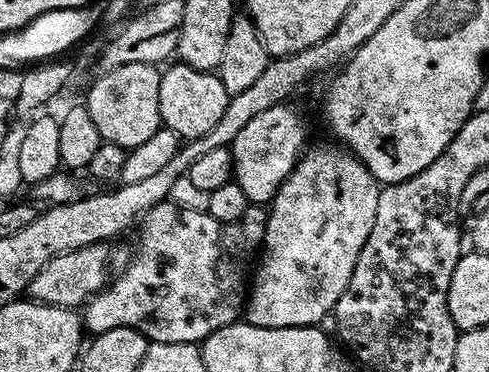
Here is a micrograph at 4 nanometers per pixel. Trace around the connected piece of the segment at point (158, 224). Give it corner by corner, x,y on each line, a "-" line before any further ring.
171,199
163,200
161,204
154,206
145,214
138,224
138,233
140,232
140,257
137,260
130,261
117,276
115,273
111,277
110,282
105,284
104,289
97,296
93,296
87,304
83,305
82,324
89,333
95,334
105,332
106,330
114,330
115,328
133,328
141,332
153,344
199,345
207,336
214,334
214,330
235,324
241,319
242,313
246,308
246,297
250,292
250,269
253,267
258,253
264,246
264,235
266,234
266,226
268,225
268,208
264,206
250,206
246,210
246,214
242,214
242,218
238,218
238,222
223,224
213,218
207,210
200,209
199,212
196,208
183,208
180,204
172,203

